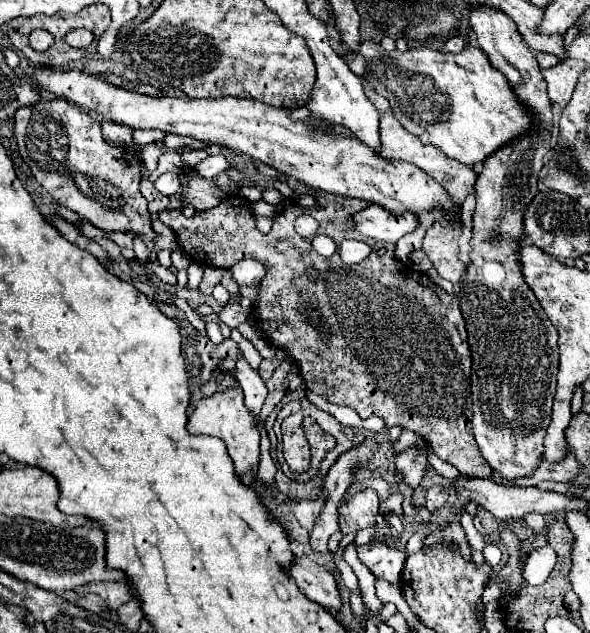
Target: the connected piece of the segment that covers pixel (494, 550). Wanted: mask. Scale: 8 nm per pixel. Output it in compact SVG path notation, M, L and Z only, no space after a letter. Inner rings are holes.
M487 543L487 545L483 547L483 555L485 555L485 561L487 561L491 567L495 567L495 565L501 561L501 551L499 551L499 547L493 545L493 543Z

